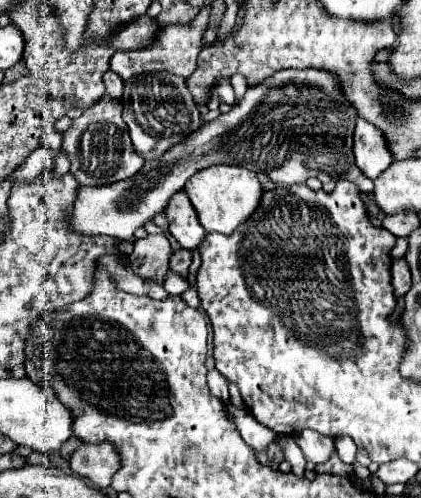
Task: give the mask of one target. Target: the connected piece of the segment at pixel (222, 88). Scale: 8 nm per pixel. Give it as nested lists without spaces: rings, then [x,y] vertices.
[[[220,79],[220,81],[216,83],[216,93],[218,93],[218,97],[220,97],[224,103],[234,105],[236,97],[234,97],[234,89],[232,89],[232,85],[230,85],[230,79]]]

